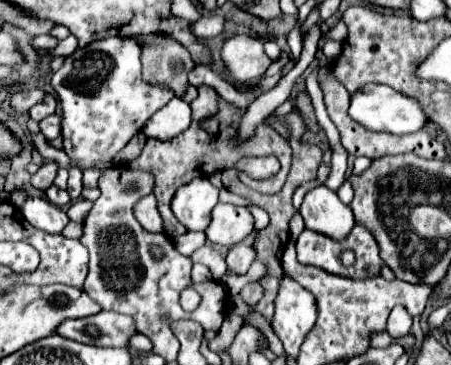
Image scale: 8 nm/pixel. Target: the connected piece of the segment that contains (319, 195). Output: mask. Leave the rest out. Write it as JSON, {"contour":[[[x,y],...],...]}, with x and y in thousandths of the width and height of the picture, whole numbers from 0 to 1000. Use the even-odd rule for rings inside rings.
{"contour":[[[707,507],[676,534],[667,589],[681,627],[707,633],[738,655],[769,649],[787,616],[783,578],[756,556],[743,523],[729,523],[721,507]]]}

